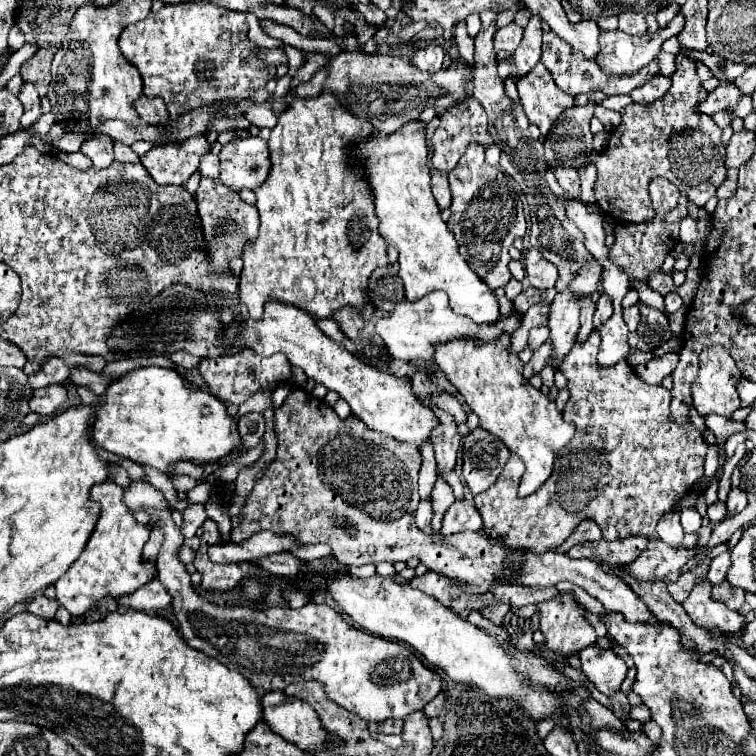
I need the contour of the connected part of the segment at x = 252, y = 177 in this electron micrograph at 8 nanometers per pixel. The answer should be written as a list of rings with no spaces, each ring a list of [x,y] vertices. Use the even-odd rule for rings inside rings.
[[[261,136],[231,140],[223,146],[221,154],[221,176],[219,180],[233,190],[249,188],[255,190],[265,182],[271,170],[271,156],[267,140]]]

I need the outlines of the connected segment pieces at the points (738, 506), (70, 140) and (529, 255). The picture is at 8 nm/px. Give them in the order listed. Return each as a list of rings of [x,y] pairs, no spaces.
[[[733,488],[733,490],[729,492],[729,498],[727,498],[727,510],[729,510],[731,514],[737,514],[737,512],[741,512],[745,506],[747,506],[747,496],[745,496],[745,492],[741,492],[739,488]]]
[[[71,132],[71,134],[63,134],[59,140],[51,140],[53,146],[61,148],[61,152],[77,152],[79,146],[87,140],[85,134],[77,134],[77,132]]]
[[[529,248],[525,252],[523,262],[525,262],[525,272],[527,272],[531,286],[541,288],[541,290],[553,288],[553,284],[557,280],[557,268],[549,260],[545,260],[537,248]]]

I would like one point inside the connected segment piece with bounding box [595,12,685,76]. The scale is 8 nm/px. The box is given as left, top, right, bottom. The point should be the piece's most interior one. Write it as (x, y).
(620, 53)

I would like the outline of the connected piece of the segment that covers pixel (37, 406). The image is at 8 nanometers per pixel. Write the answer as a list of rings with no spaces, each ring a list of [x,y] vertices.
[[[51,384],[33,392],[29,402],[31,410],[41,416],[51,416],[53,410],[59,410],[67,402],[67,386],[65,384]]]

